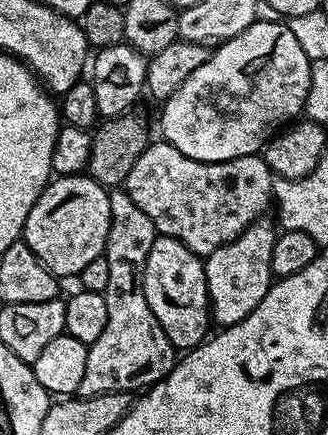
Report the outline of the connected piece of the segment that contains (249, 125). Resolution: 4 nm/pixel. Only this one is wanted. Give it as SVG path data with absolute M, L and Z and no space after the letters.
M256 19L251 26L247 26L247 30L243 30L238 36L232 36L230 40L224 41L218 48L221 49L210 54L207 62L203 62L203 66L199 66L199 70L195 70L195 74L191 74L191 78L183 81L179 86L179 90L175 90L175 94L171 94L171 98L164 101L162 108L165 109L161 112L161 132L165 135L162 137L168 144L175 146L175 150L179 150L183 154L187 154L187 158L195 158L199 162L223 162L231 158L260 153L278 129L296 121L302 115L305 99L311 86L312 63L307 54L303 52L303 46L295 38L295 34L289 29L288 23Z

